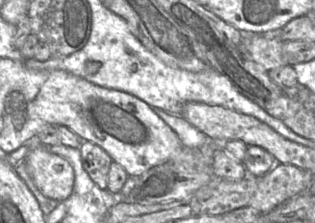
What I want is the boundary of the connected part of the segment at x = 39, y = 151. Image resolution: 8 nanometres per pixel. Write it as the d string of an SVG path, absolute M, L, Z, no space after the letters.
M39 143L25 157L27 173L40 192L62 202L73 192L75 175L70 162Z

